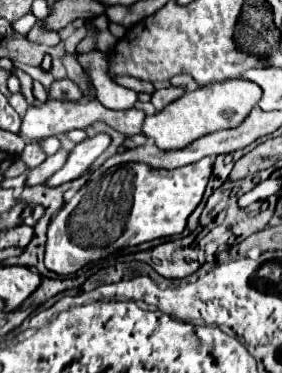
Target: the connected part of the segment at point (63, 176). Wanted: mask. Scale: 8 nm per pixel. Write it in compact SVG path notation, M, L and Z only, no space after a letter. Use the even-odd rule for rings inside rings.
M97 134L93 138L83 140L81 144L73 146L69 150L67 162L53 176L49 176L49 180L45 180L45 184L49 184L49 186L61 186L65 182L71 182L71 180L83 176L89 170L89 166L95 162L95 158L109 144L111 144L111 138L107 134Z

